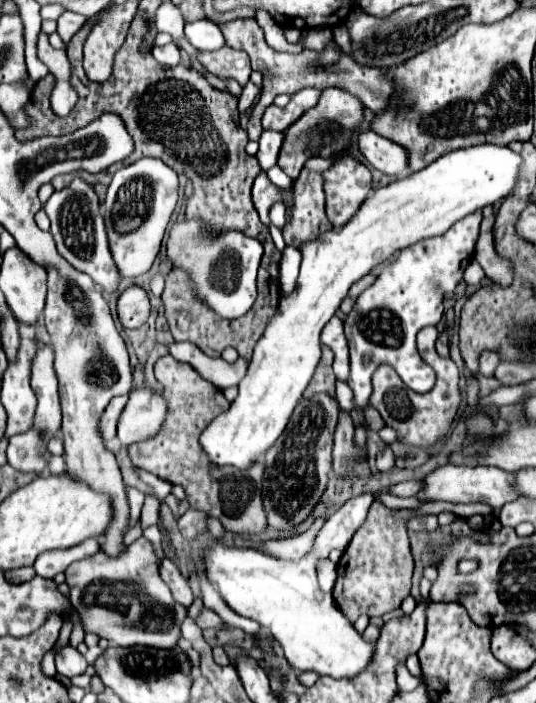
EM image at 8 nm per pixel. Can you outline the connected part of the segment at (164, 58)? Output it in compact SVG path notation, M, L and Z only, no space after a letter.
M169 43L165 47L153 47L153 57L161 63L161 65L167 65L167 67L175 67L179 63L179 47Z

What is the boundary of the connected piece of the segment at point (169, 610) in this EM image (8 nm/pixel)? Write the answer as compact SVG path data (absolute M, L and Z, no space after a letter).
M139 537L113 563L101 563L99 551L97 555L73 563L67 571L73 571L73 607L79 611L87 633L97 633L115 647L177 647L187 609L173 601L169 587L161 579L159 557L151 541Z

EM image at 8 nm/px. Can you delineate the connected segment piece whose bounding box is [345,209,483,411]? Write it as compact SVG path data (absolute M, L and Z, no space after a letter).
M475 211L455 223L439 237L423 239L405 247L393 263L387 263L377 281L365 289L353 311L345 319L345 337L351 353L349 387L353 391L355 409L367 407L371 397L371 375L381 363L391 365L399 377L417 393L431 391L435 385L435 371L421 359L415 335L427 327L437 325L443 317L443 295L453 291L463 279L463 271L473 259L475 243L483 211Z

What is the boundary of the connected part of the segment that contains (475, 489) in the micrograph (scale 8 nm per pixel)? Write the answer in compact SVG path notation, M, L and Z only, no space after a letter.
M443 465L423 477L421 489L415 495L419 501L451 501L451 503L487 503L489 507L503 507L517 499L511 495L511 475L499 467L467 467L467 465Z

